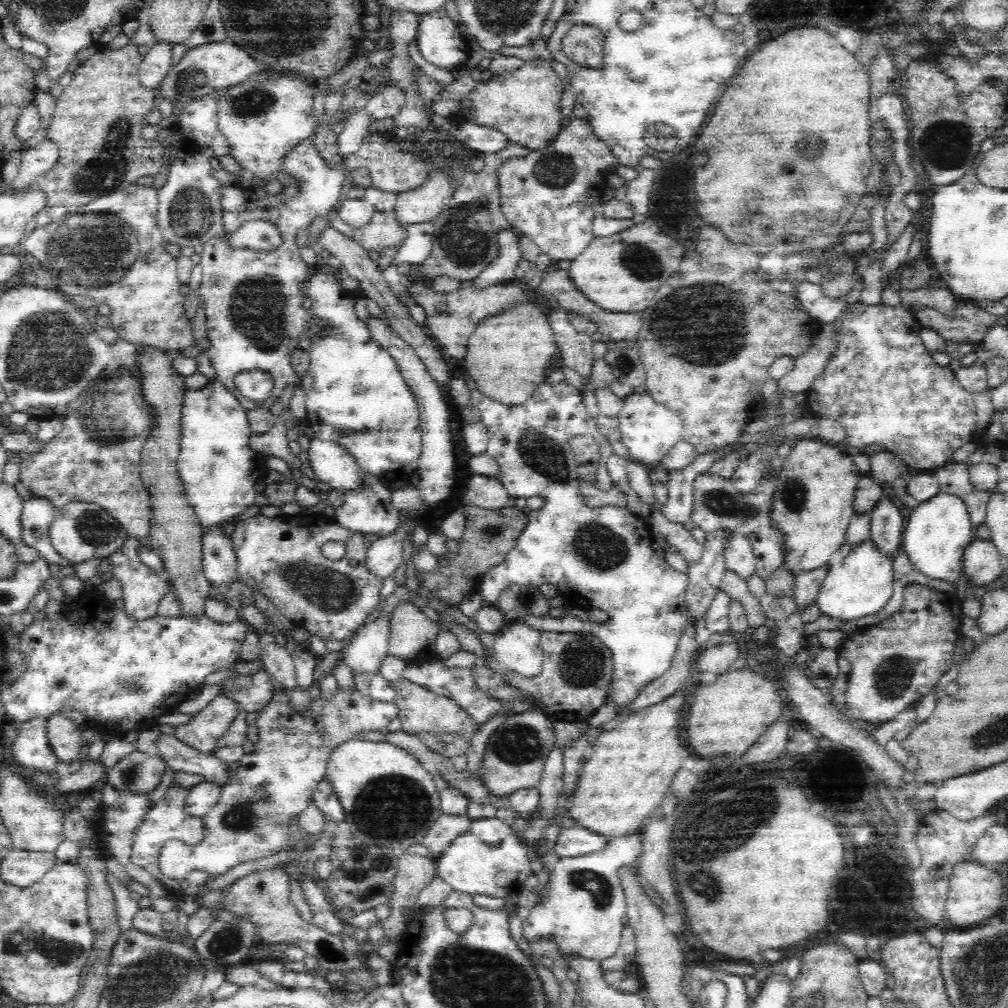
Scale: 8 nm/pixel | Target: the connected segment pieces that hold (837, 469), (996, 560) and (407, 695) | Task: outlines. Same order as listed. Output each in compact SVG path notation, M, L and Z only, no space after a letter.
M793 438L790 442L791 452L783 460L782 470L778 474L778 487L774 493L772 512L773 525L785 532L785 546L788 552L785 567L792 573L814 570L828 564L830 556L846 542L847 528L854 513L869 514L881 501L882 486L870 472L857 473L857 466L847 451L818 439L806 440Z
M974 538L962 556L962 570L966 579L978 586L990 585L1003 571L1000 555L990 539Z
M401 676L391 682L395 692L393 703L398 709L397 717L402 721L402 731L417 735L422 742L434 752L452 758L469 750L470 740L475 736L479 726L476 726L465 710L462 710L453 700L434 694L429 688L414 684Z

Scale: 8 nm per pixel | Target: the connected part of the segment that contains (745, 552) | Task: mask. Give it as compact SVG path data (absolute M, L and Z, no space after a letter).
M731 531L724 546L726 568L748 581L755 574L755 556L748 537Z

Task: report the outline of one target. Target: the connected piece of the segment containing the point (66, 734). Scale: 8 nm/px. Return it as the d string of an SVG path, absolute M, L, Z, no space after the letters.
M60 711L48 718L47 737L58 760L74 761L82 745L82 726Z

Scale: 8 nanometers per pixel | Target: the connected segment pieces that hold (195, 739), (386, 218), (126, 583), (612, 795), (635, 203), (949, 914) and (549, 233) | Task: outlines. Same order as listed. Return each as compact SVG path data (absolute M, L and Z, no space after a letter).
M222 694L214 698L187 724L176 727L174 736L196 750L212 753L217 748L220 737L232 726L239 711L239 704Z
M376 211L370 224L357 229L350 228L336 214L332 214L328 224L368 252L382 253L388 248L402 248L407 237L407 230L399 223L394 211Z
M129 536L122 546L109 556L111 562L111 572L114 573L114 578L117 578L124 589L123 593L123 609L136 620L146 620L156 616L158 602L168 593L171 589L166 585L164 576L159 572L154 572L151 568L144 566L138 561L136 548L141 544L137 536Z
M678 688L672 696L662 700L654 706L632 711L622 719L614 729L603 732L594 744L590 758L586 759L584 771L579 776L577 787L570 797L570 816L577 824L604 836L621 837L629 833L638 833L642 829L643 822L647 817L653 816L652 810L658 812L660 804L665 798L666 792L670 791L670 784L680 770L682 762L690 758L690 750L682 744L682 710L687 702L687 688Z
M641 169L637 176L627 183L626 201L632 209L632 220L640 224L650 214L650 194L656 184L656 172Z
M965 860L954 864L949 878L947 899L945 902L946 918L961 929L979 926L982 920L996 917L1000 910L1000 902L1004 887L1002 879L993 866L982 866L976 862Z
M572 116L569 119L570 124L564 125L560 132L544 148L538 148L538 150L530 151L526 156L514 156L500 164L498 166L498 172L496 172L496 177L498 177L498 188L499 188L499 201L501 202L501 211L508 221L508 224L512 227L513 231L518 235L526 236L531 238L535 242L535 246L541 251L541 254L548 257L552 261L560 260L571 260L573 261L576 257L582 255L582 252L588 248L590 241L596 236L593 233L593 220L594 212L592 211L592 206L594 204L602 202L600 197L604 194L606 190L607 183L606 178L609 175L608 166L618 165L614 153L610 151L606 144L602 140L598 139L598 136L592 131L590 123L587 119L580 119Z

